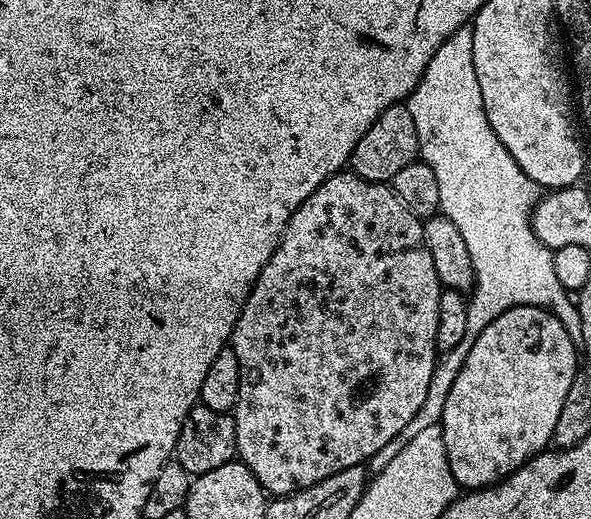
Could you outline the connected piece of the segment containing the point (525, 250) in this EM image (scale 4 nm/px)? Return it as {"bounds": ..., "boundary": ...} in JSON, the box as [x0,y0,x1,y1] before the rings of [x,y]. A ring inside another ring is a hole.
{"bounds":[406,23,566,335],"boundary":[[[471,23],[454,30],[454,34],[434,50],[434,58],[430,58],[418,86],[414,86],[406,103],[410,118],[414,118],[414,127],[418,129],[419,159],[434,170],[438,181],[440,212],[458,226],[458,234],[462,234],[466,250],[470,250],[470,262],[476,278],[468,300],[469,333],[476,335],[486,330],[498,314],[506,314],[506,310],[516,304],[544,306],[560,303],[566,298],[566,293],[562,282],[558,282],[554,275],[553,249],[546,247],[532,229],[532,209],[540,199],[542,189],[525,174],[518,162],[514,162],[514,158],[510,158],[510,150],[498,142],[498,134],[494,134],[486,118],[478,74],[474,74]]]}

